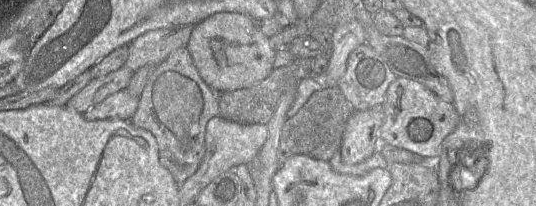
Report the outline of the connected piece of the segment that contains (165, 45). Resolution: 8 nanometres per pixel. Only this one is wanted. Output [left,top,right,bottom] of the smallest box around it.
[124,25,195,72]

